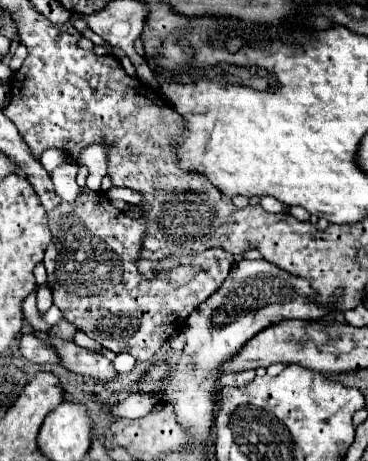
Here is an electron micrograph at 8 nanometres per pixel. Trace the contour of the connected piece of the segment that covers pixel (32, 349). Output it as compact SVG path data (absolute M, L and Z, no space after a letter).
M22 335L20 353L32 363L60 363L58 353L54 353L48 343L42 343L42 339L34 335Z

